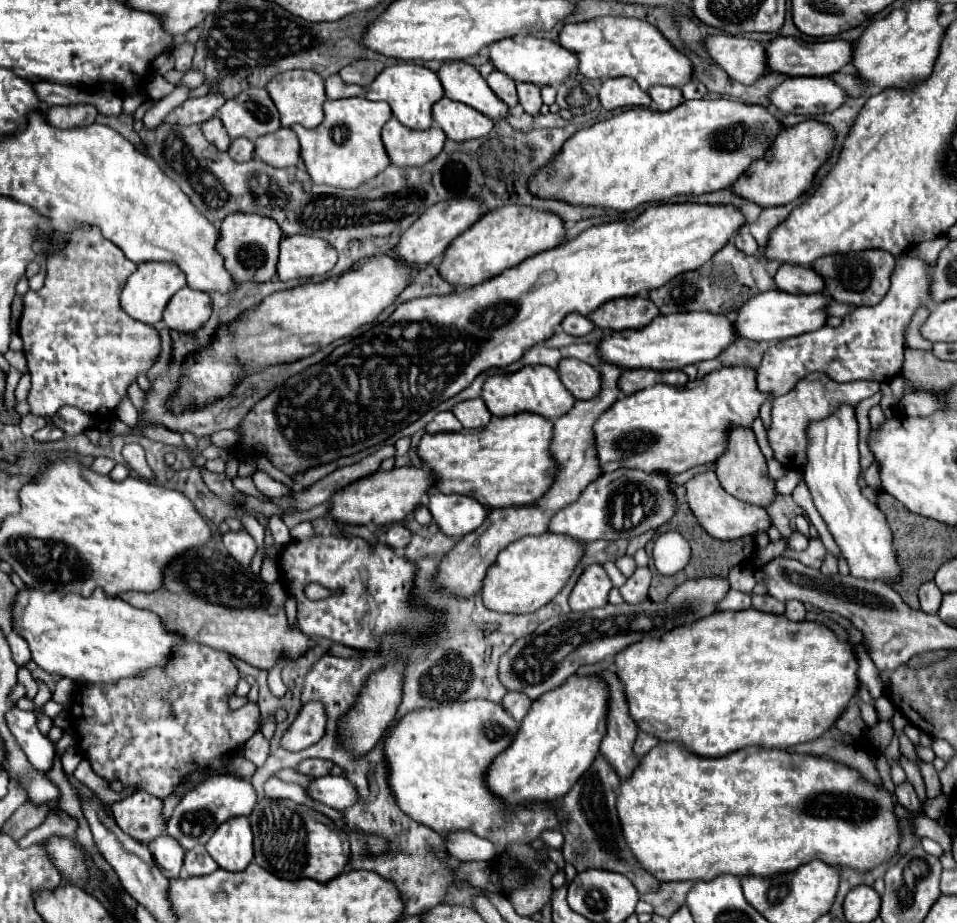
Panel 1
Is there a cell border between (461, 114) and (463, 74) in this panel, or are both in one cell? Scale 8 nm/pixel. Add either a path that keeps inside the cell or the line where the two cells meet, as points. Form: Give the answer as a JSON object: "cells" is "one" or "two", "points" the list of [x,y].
{"cells":"two","points":[[445,96],[448,99],[465,103],[496,121]]}

